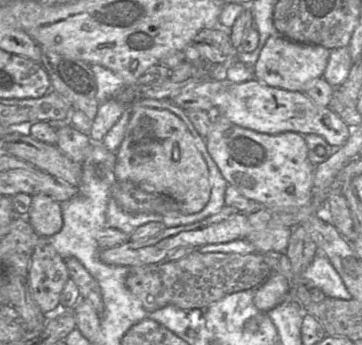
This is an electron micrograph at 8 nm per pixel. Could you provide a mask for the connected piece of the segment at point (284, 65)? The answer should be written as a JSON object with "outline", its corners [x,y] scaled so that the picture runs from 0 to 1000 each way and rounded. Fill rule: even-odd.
{"outline":[[[757,99],[738,113],[699,194],[704,229],[749,252],[843,267],[870,229],[890,223],[909,159],[912,145],[887,130],[834,128]]]}

